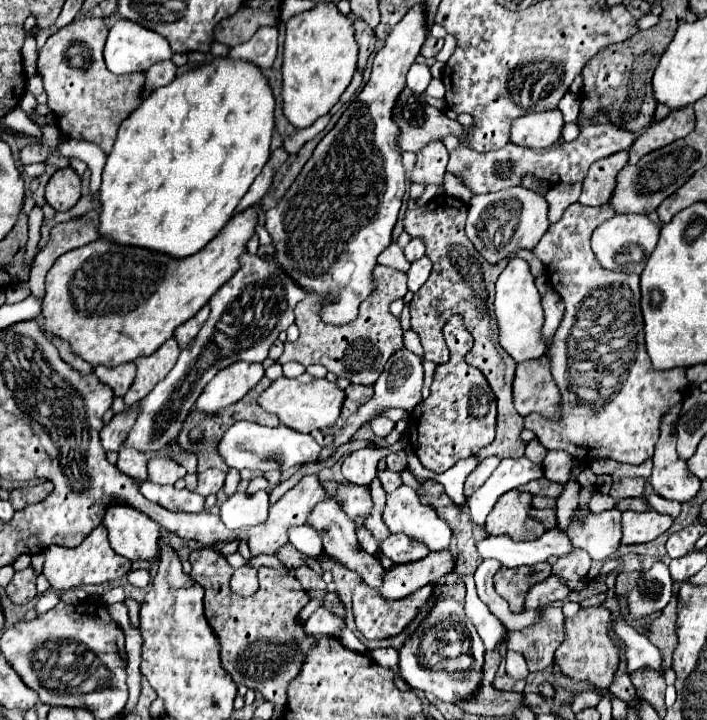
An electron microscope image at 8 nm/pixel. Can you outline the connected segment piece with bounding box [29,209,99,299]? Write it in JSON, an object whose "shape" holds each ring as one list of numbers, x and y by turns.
{"shape":[[93,209,79,219,57,223,55,227,51,227,49,241,43,247,43,251,35,257,35,263,33,263,33,269,31,269,29,289,31,289,33,297,43,299,43,295,45,295,45,275,51,269,51,265,57,261,57,257,97,239,97,231,95,231,95,223,99,221,97,215,99,215,99,211]]}

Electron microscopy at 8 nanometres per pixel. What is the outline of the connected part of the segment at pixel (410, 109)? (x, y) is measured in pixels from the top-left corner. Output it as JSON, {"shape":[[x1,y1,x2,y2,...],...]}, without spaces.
{"shape":[[405,87,393,107,393,121,399,127,399,149,419,151,423,143,441,141,445,135,455,135,463,139,469,129,451,121,443,111,427,105,423,95]]}

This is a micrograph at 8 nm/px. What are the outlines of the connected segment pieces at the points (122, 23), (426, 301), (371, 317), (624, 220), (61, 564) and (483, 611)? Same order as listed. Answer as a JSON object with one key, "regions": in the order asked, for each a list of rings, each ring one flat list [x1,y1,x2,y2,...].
{"regions":[[[119,19,109,29,103,55,111,73,125,75,145,71,157,61,171,59,173,51,161,35,155,35,127,19]],[[437,195,425,205,417,205,415,199,409,199,407,215,405,215,405,231,411,237,423,239,427,251,425,255,433,261,433,271,425,285,413,295,411,301,411,329,419,335,421,345,425,349,425,359,433,363,447,363,449,351,443,341,443,325,453,313,459,313,465,321,467,331,473,335,473,349,467,355,467,363,483,371,487,377,491,389,497,395,497,437,491,445,479,449,475,453,477,461,495,455,499,459,505,457,521,457,525,451,525,443,521,441,523,431,523,417,513,407,513,395,511,395,511,383,515,375,515,361,499,347,495,339,495,315,493,315,493,297,495,297,495,281,505,269,507,261,491,267,479,251,475,251,473,243,465,235,465,219,467,219,467,203,449,197,449,195]],[[377,265,373,277,377,283,377,291,373,291,373,295,363,301,363,307,359,307,359,319,343,327,327,327,327,323,319,319,319,295,307,295,295,307,295,325,299,327,301,335,295,343,285,343,285,351,277,361,297,361,303,367,319,363,337,377,349,379,353,385,373,385,375,379,381,375,387,359,395,351,405,347,403,329,399,325,399,319,391,315,389,305,407,293,407,275,391,267]],[[613,215,591,235,591,247,599,263,609,271,641,273,659,239,659,227,647,215]],[[99,525,75,549,63,549,59,545,51,545,45,551,43,575,47,577,47,581,53,589,71,589,77,585,99,585,99,583,113,581,117,577,127,575,129,569,131,569,131,561,123,559,121,555,115,555,111,545,107,543,107,529,103,525]],[[473,575,463,577,466,585,465,597,465,615,471,619,471,623,477,627,485,649,495,649,497,641,501,639,501,635,505,633,503,623,489,611,489,607,477,597,477,591]]]}

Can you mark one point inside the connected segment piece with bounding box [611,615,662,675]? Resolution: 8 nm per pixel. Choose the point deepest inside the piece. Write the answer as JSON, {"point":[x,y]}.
{"point":[639,651]}

